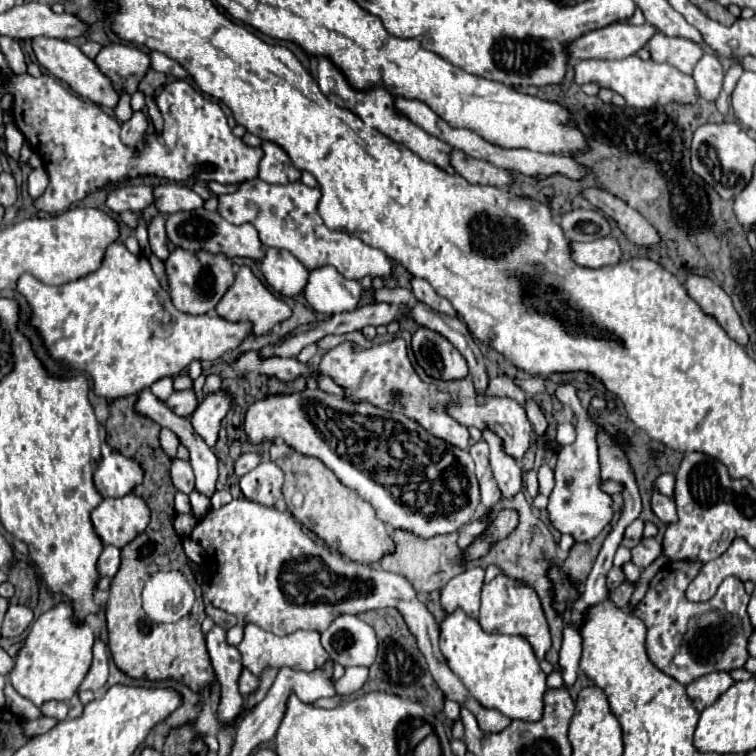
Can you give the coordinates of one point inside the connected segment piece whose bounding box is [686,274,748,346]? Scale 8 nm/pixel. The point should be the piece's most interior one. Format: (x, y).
(713, 300)

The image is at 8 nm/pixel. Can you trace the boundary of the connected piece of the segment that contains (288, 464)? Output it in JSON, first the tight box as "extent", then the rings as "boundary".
{"extent":[270,442,394,564],"boundary":[[[274,442],[270,446],[270,458],[284,472],[284,500],[290,514],[318,538],[322,538],[332,550],[340,552],[352,562],[358,564],[376,564],[394,544],[384,522],[378,520],[374,508],[364,502],[354,490],[344,486],[332,470],[328,470],[320,460],[312,456],[298,454],[284,442]]]}

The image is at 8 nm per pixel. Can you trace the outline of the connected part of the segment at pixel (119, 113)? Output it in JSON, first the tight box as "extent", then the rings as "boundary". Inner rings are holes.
{"extent":[116,86,132,122],"boundary":[[[116,86],[116,90],[118,90],[118,94],[120,94],[120,102],[118,102],[118,106],[116,106],[116,118],[120,120],[120,122],[128,122],[130,118],[132,118],[132,108],[130,108],[130,96],[120,88],[120,86]]]}

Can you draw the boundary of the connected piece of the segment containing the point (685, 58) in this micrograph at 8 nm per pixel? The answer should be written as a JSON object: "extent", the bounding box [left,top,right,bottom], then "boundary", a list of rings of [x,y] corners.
{"extent":[646,32,704,74],"boundary":[[[656,32],[648,40],[646,48],[654,62],[672,64],[684,74],[692,74],[696,62],[704,54],[700,44],[686,40],[686,38],[670,38],[670,36],[664,36],[662,32]]]}

